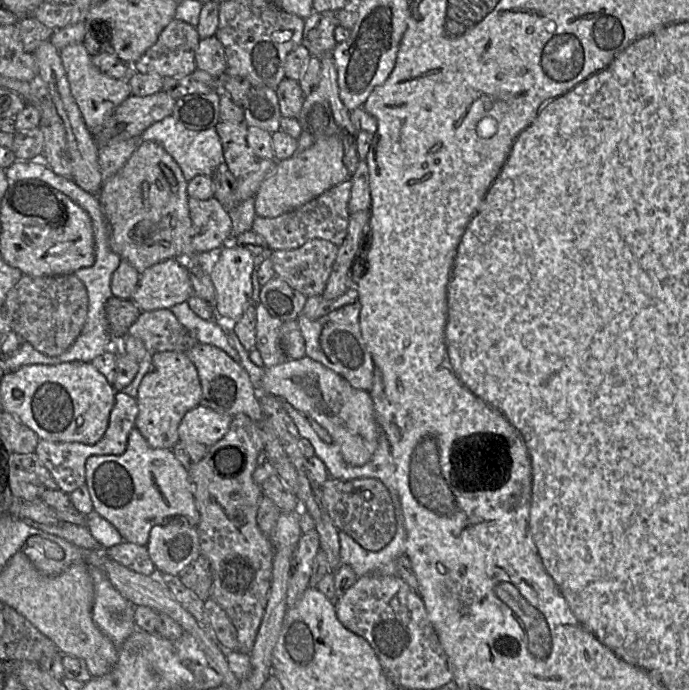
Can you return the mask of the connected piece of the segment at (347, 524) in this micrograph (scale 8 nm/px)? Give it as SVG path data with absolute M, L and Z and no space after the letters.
M327 479L321 486L322 502L335 527L352 537L365 550L384 548L396 533L396 515L392 493L378 479Z

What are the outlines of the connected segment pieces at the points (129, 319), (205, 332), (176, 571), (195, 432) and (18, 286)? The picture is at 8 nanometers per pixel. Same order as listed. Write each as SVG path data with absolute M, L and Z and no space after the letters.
M112 295L105 304L105 313L113 341L119 342L127 336L130 326L141 311L132 300Z
M187 301L173 306L171 311L196 342L213 345L226 352L234 361L240 362L239 354L231 346L223 324L200 318L190 309Z
M181 518L155 525L146 548L157 571L173 576L179 576L201 554L197 528Z
M199 404L181 420L178 427L179 441L194 441L209 448L225 436L232 419Z
M74 273L42 277L23 274L7 293L5 310L13 331L37 351L48 356L59 356L73 344L85 324L88 295L85 285Z

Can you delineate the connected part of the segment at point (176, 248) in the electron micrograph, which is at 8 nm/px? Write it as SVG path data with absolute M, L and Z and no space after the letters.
M140 140L138 147L110 179L102 186L98 199L110 227L111 249L127 261L139 274L167 259L183 260L192 252L192 221L190 219L188 182L174 158L155 141Z

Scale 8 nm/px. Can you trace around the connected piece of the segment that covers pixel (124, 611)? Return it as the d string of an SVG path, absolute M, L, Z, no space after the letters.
M89 566L89 572L97 593L93 620L116 646L120 646L137 630L136 606L118 592L101 569Z

